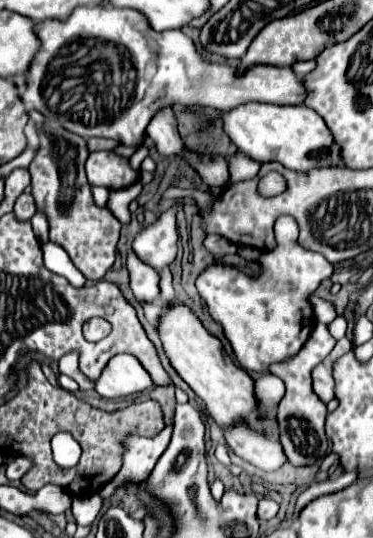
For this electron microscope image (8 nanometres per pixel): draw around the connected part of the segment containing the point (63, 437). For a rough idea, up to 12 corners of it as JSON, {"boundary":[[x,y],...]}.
{"boundary":[[68,431],[52,437],[52,455],[70,469],[80,459],[80,445]]}

